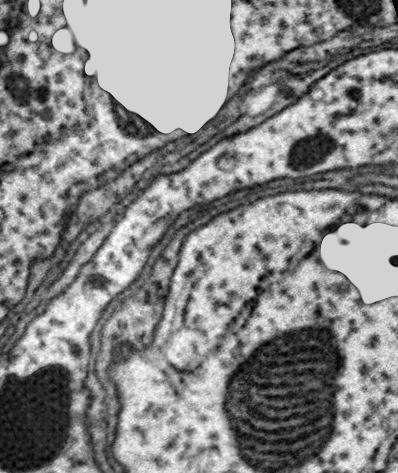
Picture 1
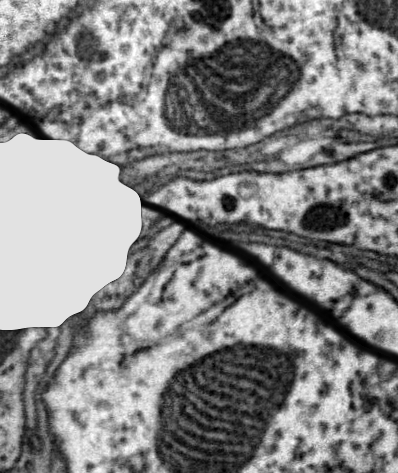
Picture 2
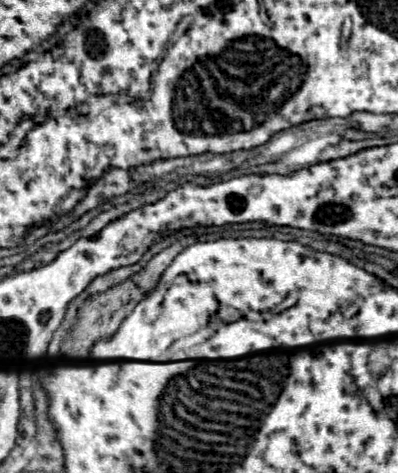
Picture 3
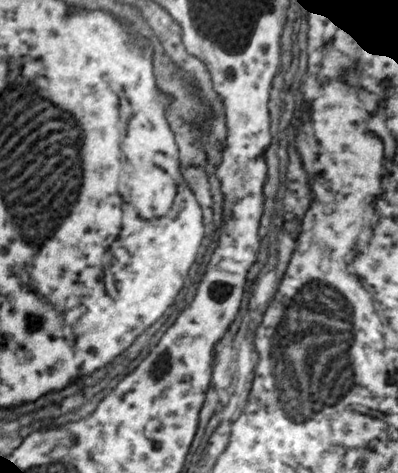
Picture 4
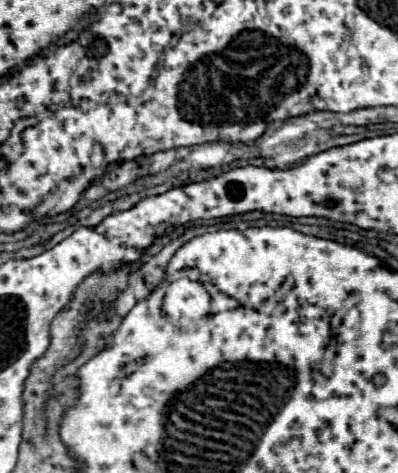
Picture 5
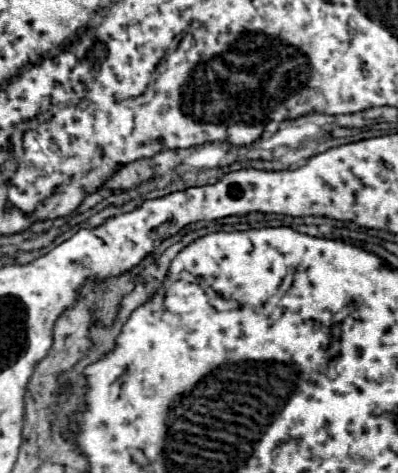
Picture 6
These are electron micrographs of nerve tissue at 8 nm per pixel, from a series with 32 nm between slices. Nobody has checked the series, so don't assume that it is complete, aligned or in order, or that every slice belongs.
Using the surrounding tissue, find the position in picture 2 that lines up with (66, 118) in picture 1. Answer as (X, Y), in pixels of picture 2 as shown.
(117, 86)

